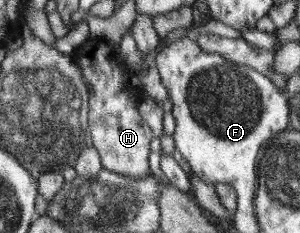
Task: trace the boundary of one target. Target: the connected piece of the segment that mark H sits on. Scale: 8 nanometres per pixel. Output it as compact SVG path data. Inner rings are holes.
M89 39L77 47L85 53L85 59L75 59L84 72L85 83L89 87L89 128L91 143L99 152L102 167L119 175L143 179L150 171L149 154L151 140L154 137L151 127L143 121L139 113L139 97L135 91L125 85L123 71L115 61L113 53L93 53L95 47L106 43L101 40Z

